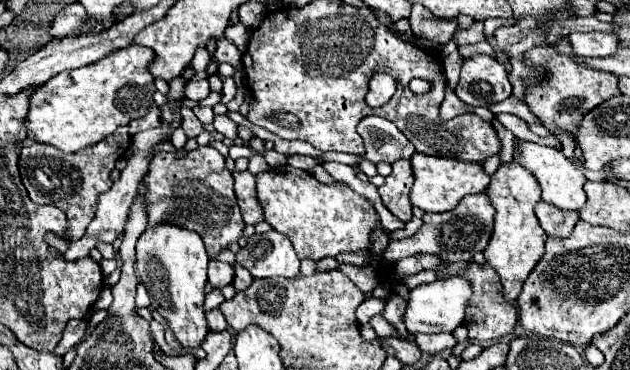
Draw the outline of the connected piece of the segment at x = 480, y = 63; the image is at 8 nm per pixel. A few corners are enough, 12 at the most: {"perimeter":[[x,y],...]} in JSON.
{"perimeter":[[488,55],[462,63],[456,93],[488,107],[510,97],[502,63]]}

